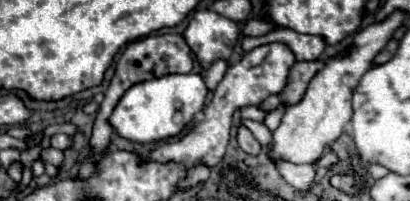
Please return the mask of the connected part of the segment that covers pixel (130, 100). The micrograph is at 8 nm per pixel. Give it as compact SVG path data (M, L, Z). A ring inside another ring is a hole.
M198 73L166 75L152 81L136 83L118 101L110 117L110 123L114 125L120 137L130 139L134 143L162 141L178 135L192 121L192 117L204 107L206 95L208 95L208 89Z

